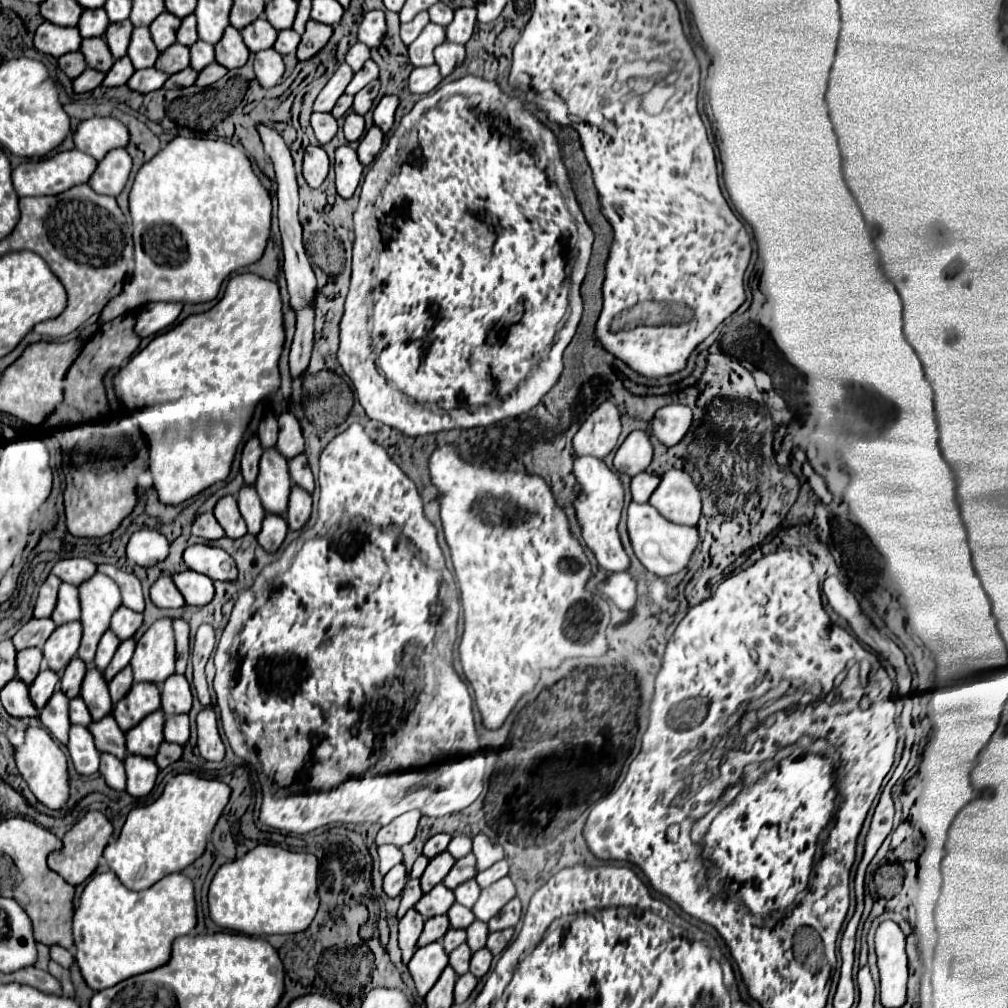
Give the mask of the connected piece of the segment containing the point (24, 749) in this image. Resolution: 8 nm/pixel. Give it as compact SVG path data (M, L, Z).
M28 728L26 740L16 748L16 766L22 778L28 782L34 796L48 808L60 810L70 798L70 782L68 782L68 760L60 746L52 740L52 736L42 728Z

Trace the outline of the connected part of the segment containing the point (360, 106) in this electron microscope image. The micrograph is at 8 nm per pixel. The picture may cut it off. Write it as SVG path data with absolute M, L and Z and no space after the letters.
M378 80L370 82L368 86L364 86L364 90L360 90L360 92L354 96L354 106L352 106L352 110L364 116L364 114L372 108L372 104L374 104L374 100L376 100L376 96L378 96L378 90L380 90L380 82L378 82Z

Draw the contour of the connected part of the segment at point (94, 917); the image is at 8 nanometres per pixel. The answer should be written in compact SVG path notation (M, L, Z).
M112 870L96 872L86 884L74 916L76 962L90 988L112 988L126 978L168 964L174 940L192 932L196 924L194 882L188 876L170 874L154 888L134 892Z

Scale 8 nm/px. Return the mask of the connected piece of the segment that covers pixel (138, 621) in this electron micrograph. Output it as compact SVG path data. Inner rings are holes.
M120 606L114 616L112 616L112 624L110 624L110 630L120 638L120 640L128 640L136 634L136 630L142 626L142 614L126 608L126 606Z

